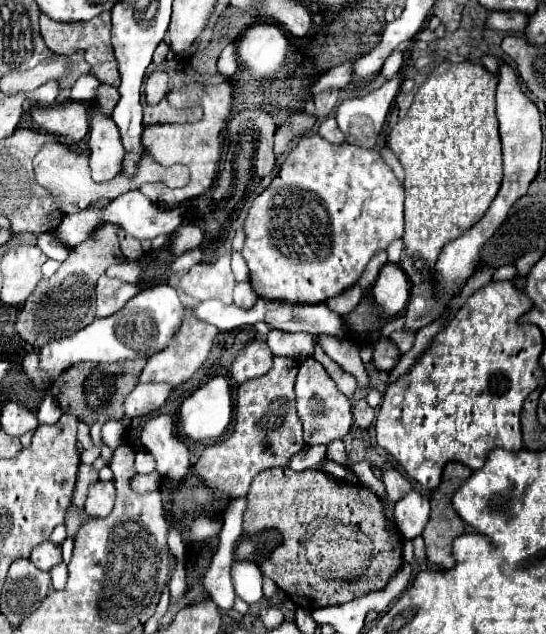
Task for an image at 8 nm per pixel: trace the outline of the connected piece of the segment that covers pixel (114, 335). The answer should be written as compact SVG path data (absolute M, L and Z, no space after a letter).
M167 283L143 289L121 311L97 319L77 333L41 347L41 369L49 377L59 377L65 369L81 361L115 363L139 357L149 359L153 353L165 349L165 345L169 345L169 339L173 339L173 333L177 333L183 317L183 307L185 305L181 303L177 291Z

